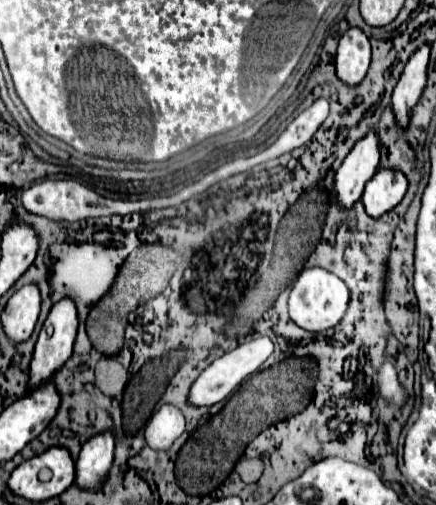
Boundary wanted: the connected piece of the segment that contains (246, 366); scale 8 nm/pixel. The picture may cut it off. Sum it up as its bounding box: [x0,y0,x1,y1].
[189,337,273,407]

